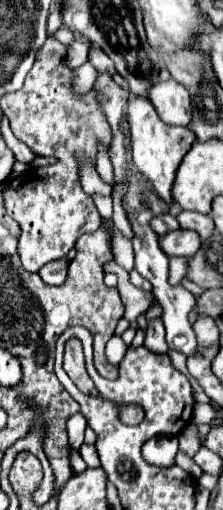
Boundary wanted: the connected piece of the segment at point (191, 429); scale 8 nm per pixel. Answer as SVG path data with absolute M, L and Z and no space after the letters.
M189 423L189 427L185 427L185 431L181 431L181 435L179 435L179 449L191 457L199 447L201 447L199 429L195 423Z

